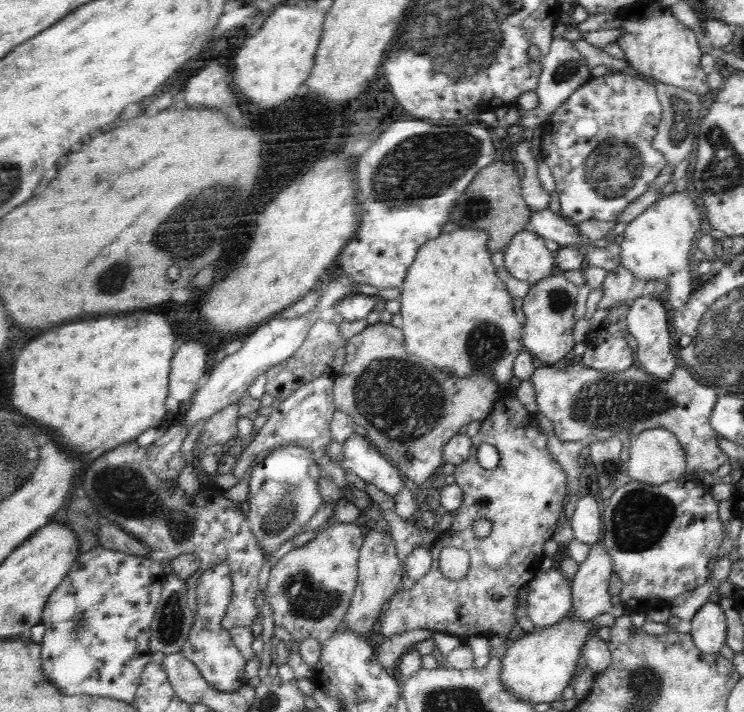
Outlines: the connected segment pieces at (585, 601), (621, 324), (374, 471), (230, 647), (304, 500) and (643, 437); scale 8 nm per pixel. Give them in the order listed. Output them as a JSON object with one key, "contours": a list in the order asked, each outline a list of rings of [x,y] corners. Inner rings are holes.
{"contours":[[[[602,542],[594,545],[591,558],[581,564],[580,573],[573,580],[575,585],[575,614],[582,620],[594,620],[596,616],[611,614],[618,618],[631,610],[623,605],[615,606],[608,594],[608,580],[612,576],[612,560]]],[[[629,304],[612,306],[607,316],[610,323],[603,329],[596,330],[596,338],[586,342],[588,349],[580,359],[584,365],[599,369],[600,372],[622,372],[635,366],[634,350],[628,347],[626,337],[627,314]]],[[[352,435],[344,443],[344,449],[345,459],[339,462],[339,467],[354,472],[354,476],[357,475],[366,483],[374,483],[398,498],[406,487],[402,479],[403,472],[379,451],[367,435]]],[[[223,562],[214,569],[206,571],[206,574],[200,577],[197,587],[197,600],[200,603],[200,608],[190,638],[183,648],[183,653],[189,660],[198,665],[210,684],[225,693],[240,692],[243,686],[248,685],[249,680],[246,678],[248,658],[244,656],[240,647],[234,642],[230,629],[224,627],[224,618],[230,610],[234,596],[231,572],[231,565]]],[[[278,447],[259,459],[254,476],[250,479],[249,520],[259,546],[268,559],[274,558],[274,552],[299,535],[324,504],[320,478],[321,466],[314,460],[310,447]]],[[[651,428],[632,437],[627,461],[631,480],[659,485],[683,478],[687,474],[686,456],[676,436],[665,428]]]]}

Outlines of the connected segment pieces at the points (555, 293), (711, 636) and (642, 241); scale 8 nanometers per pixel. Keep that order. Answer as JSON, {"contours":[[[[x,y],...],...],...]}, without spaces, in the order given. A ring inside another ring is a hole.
{"contours":[[[[558,271],[550,278],[540,280],[538,284],[531,285],[528,296],[524,299],[524,311],[527,324],[524,331],[524,344],[527,350],[532,351],[541,365],[558,365],[562,362],[577,343],[575,339],[576,304],[581,287],[572,282],[562,271]]],[[[716,602],[704,604],[691,620],[692,640],[698,649],[717,654],[726,644],[727,624],[722,607]]],[[[674,192],[656,200],[643,210],[632,222],[629,222],[623,232],[624,239],[620,242],[620,265],[630,270],[640,280],[664,280],[668,293],[668,301],[674,309],[682,309],[690,299],[692,290],[692,278],[690,277],[690,259],[693,238],[700,228],[701,215],[698,204],[694,202],[685,192]]]]}

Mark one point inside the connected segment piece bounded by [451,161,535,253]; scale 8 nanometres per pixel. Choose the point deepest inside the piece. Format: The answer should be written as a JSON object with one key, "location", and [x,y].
{"location":[495,202]}

